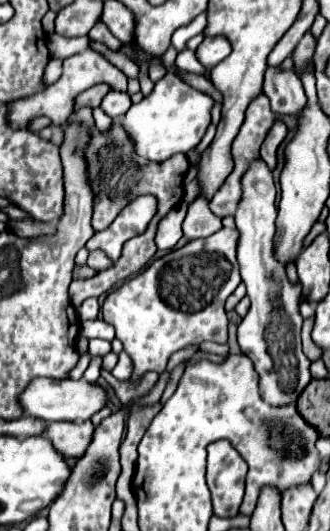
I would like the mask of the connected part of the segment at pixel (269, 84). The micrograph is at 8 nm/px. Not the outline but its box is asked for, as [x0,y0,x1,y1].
[263,66,307,114]

